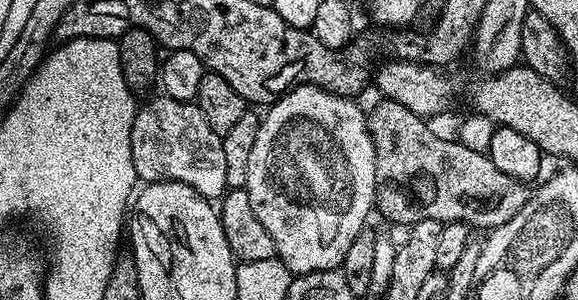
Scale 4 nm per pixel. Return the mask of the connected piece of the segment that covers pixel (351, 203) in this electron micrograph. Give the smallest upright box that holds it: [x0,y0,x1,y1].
[244,86,376,276]

